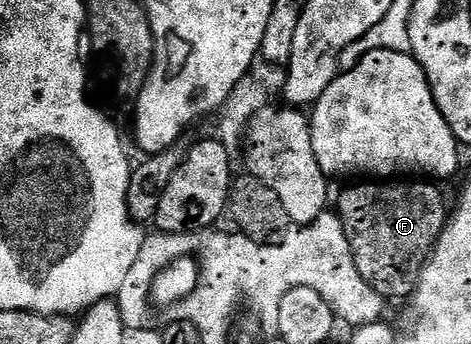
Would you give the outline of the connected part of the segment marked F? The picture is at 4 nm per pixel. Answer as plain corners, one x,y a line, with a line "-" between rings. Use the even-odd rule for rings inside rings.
361,181
358,187
349,187
335,199
335,214
341,219
355,257
355,269
386,300
408,300
417,288
421,270
433,254
433,246
439,241
447,222
445,199
433,181

